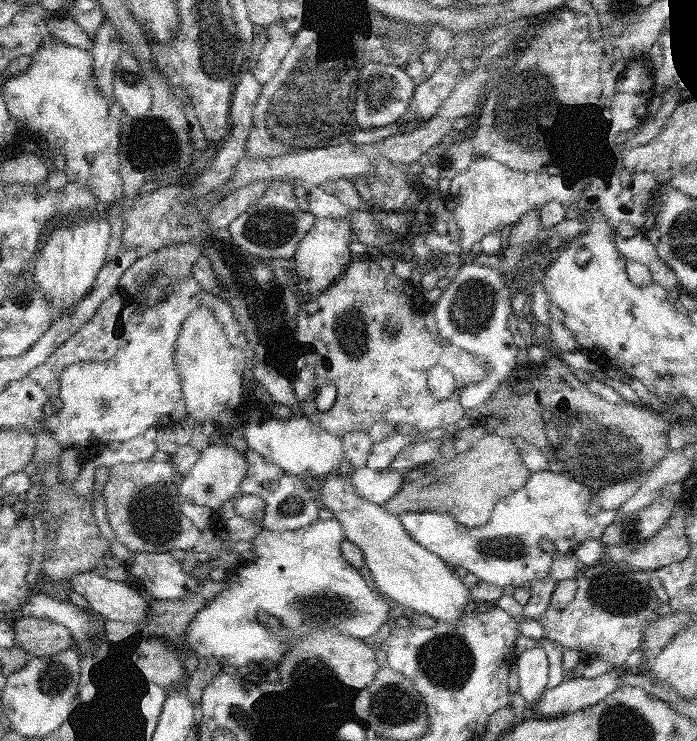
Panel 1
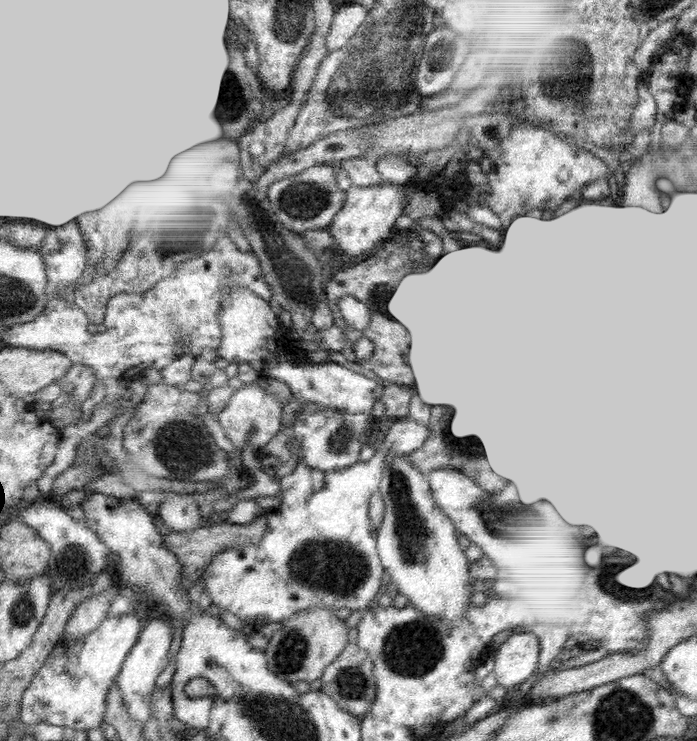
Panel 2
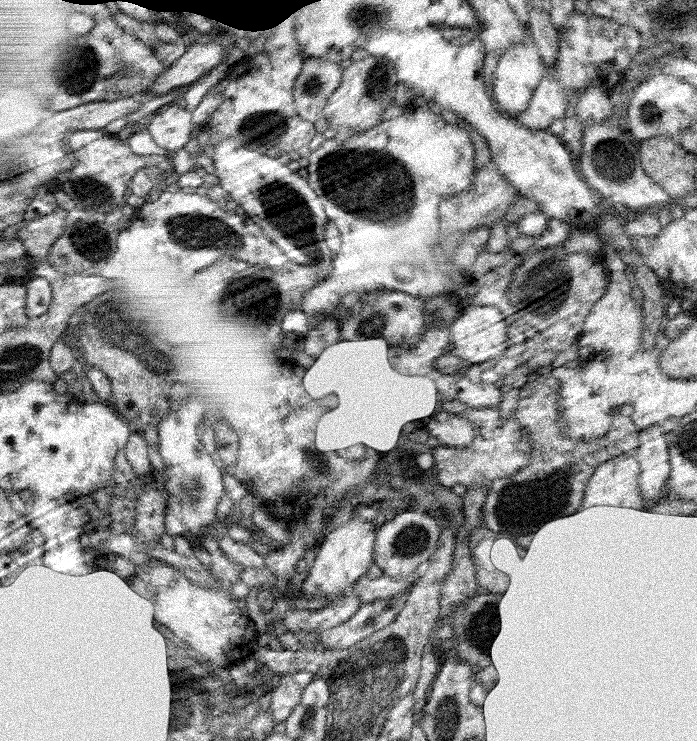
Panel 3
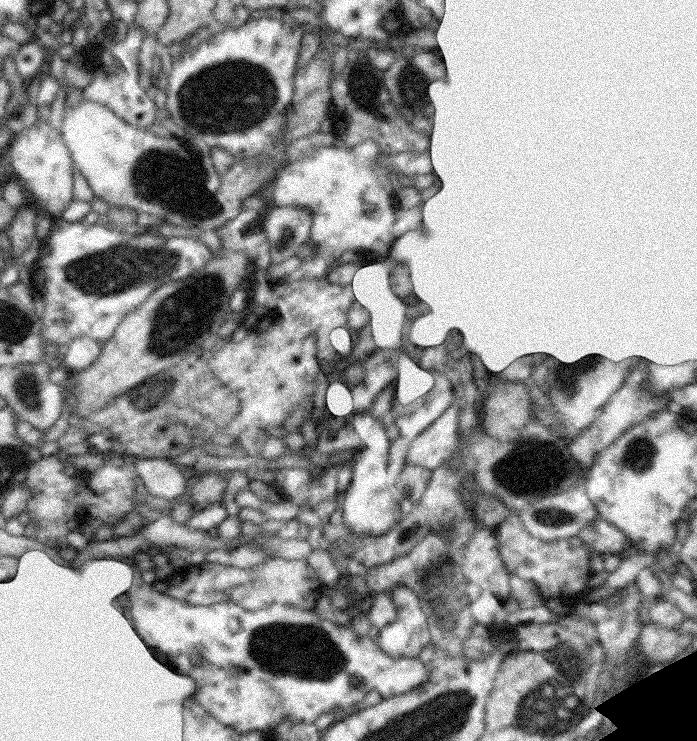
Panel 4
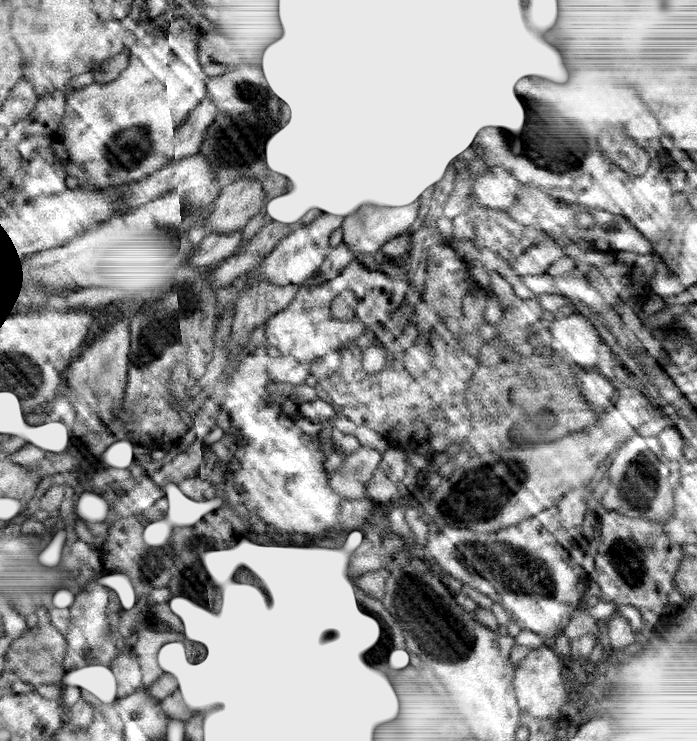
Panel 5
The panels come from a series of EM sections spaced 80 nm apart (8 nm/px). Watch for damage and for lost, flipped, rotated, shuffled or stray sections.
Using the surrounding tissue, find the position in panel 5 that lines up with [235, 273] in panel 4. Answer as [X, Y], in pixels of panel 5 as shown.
[419, 508]

